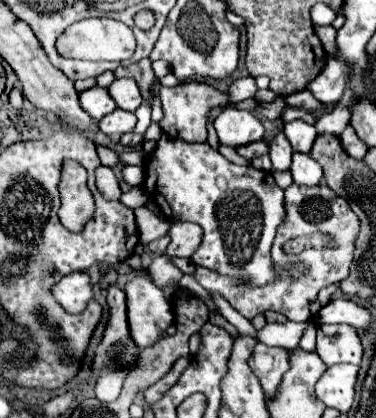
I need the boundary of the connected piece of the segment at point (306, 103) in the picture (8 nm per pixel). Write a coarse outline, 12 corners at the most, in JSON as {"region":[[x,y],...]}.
{"region":[[309,90],[293,92],[287,106],[315,112],[323,108]]}

